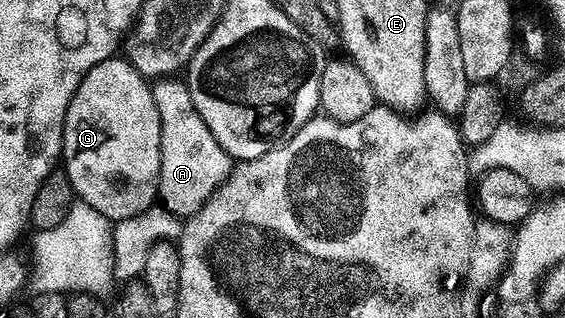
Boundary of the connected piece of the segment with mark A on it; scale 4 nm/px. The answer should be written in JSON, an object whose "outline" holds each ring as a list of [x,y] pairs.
{"outline":[[[158,77],[153,80],[150,92],[160,113],[160,173],[158,199],[174,215],[189,217],[212,197],[214,190],[230,176],[230,154],[212,137],[212,129],[204,125],[204,117],[192,101],[188,85],[178,77]]]}

